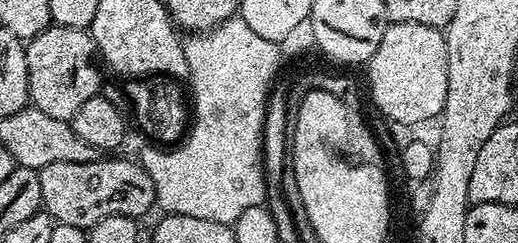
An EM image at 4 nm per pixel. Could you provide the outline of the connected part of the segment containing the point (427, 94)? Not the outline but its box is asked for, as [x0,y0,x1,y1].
[366,22,448,128]

